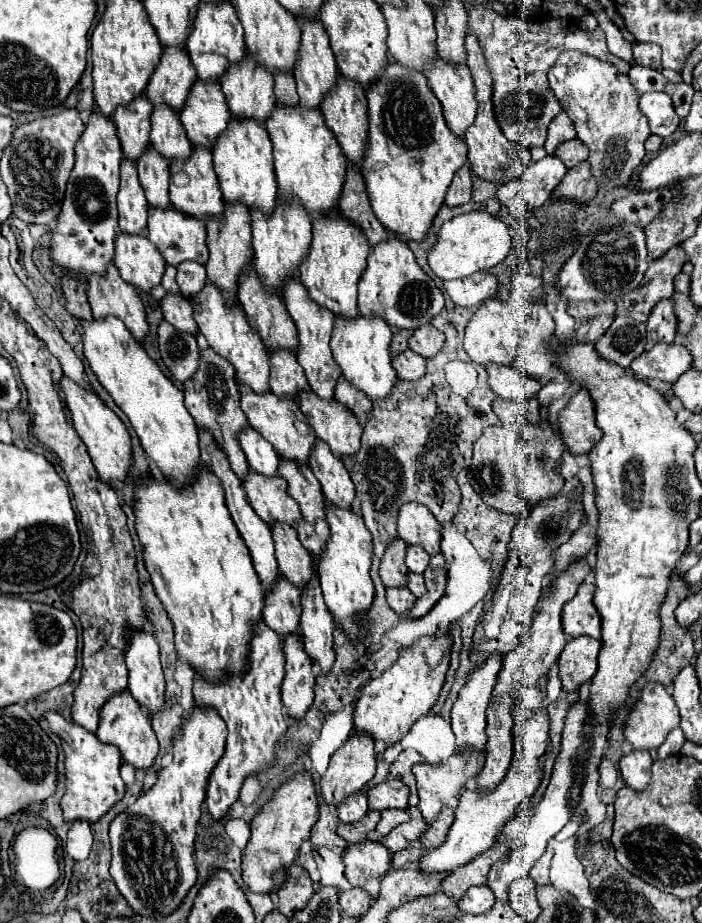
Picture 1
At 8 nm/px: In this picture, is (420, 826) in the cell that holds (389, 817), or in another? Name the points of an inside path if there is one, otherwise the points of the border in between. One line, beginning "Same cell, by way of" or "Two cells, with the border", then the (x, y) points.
Two cells, with the border (376, 838), (386, 836), (397, 826), (406, 824), (410, 820), (410, 812), (408, 810)

